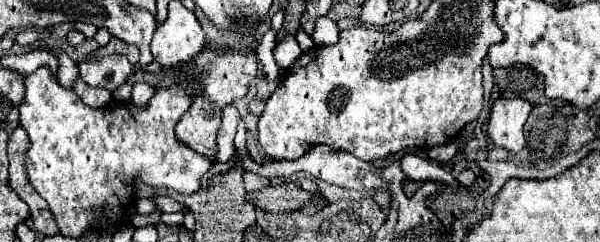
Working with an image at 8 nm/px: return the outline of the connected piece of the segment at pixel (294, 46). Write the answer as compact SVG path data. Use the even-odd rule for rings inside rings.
M287 35L277 41L277 45L273 47L273 55L275 55L275 61L281 67L281 71L285 71L301 55L301 49L299 49L299 43L295 41L295 37Z

